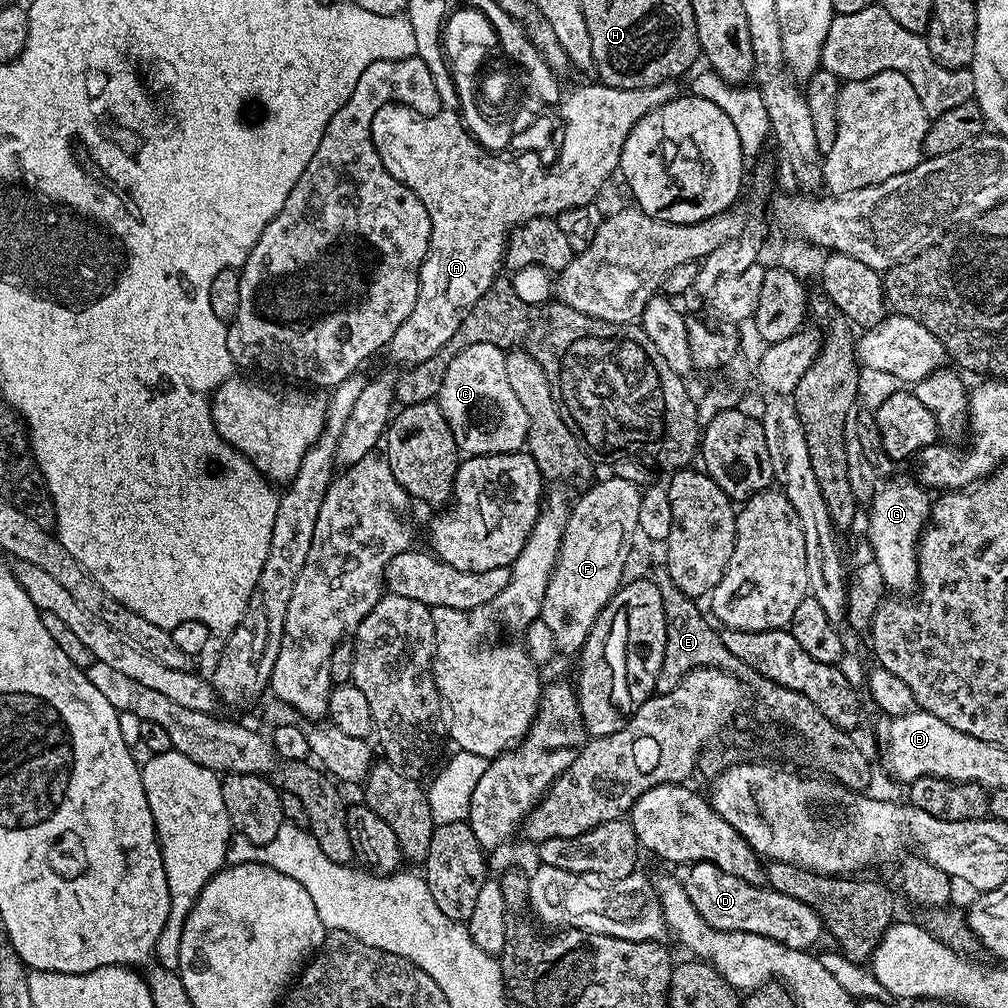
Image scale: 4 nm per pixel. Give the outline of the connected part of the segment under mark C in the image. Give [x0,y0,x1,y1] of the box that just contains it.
[438,342,528,456]

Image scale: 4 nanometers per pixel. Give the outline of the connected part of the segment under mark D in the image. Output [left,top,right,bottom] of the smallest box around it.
[678,864,822,950]

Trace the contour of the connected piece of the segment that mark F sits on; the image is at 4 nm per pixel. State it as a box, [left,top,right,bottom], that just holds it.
[539,476,641,654]

